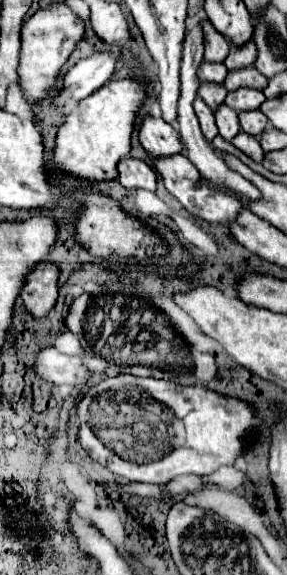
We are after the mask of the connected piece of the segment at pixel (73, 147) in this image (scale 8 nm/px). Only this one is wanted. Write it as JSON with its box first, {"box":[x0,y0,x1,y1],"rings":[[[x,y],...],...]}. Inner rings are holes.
{"box":[52,79,146,181],"rings":[[[134,79],[108,81],[94,95],[82,99],[58,129],[52,159],[54,169],[76,181],[110,181],[116,179],[116,163],[130,151],[130,135],[138,113],[136,101],[146,99],[144,83]]]}

